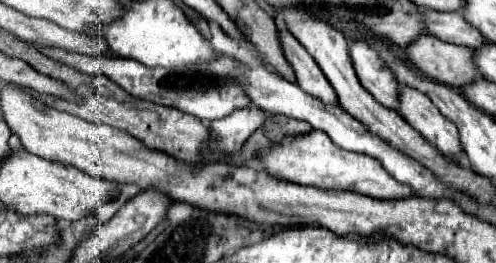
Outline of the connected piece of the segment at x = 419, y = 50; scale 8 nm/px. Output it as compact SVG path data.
M421 34L405 48L405 52L407 62L417 68L417 72L453 88L479 76L471 70L471 54L467 54L467 46L449 44L435 36Z

